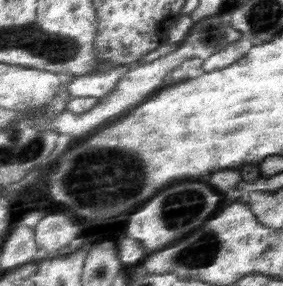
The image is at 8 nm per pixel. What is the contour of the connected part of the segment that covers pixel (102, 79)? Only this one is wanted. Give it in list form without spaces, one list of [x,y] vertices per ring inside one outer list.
[[[129,65],[116,66],[116,68],[110,68],[106,72],[73,77],[69,83],[72,97],[104,97],[112,91],[114,85],[118,83],[118,79],[123,77],[129,68]]]

